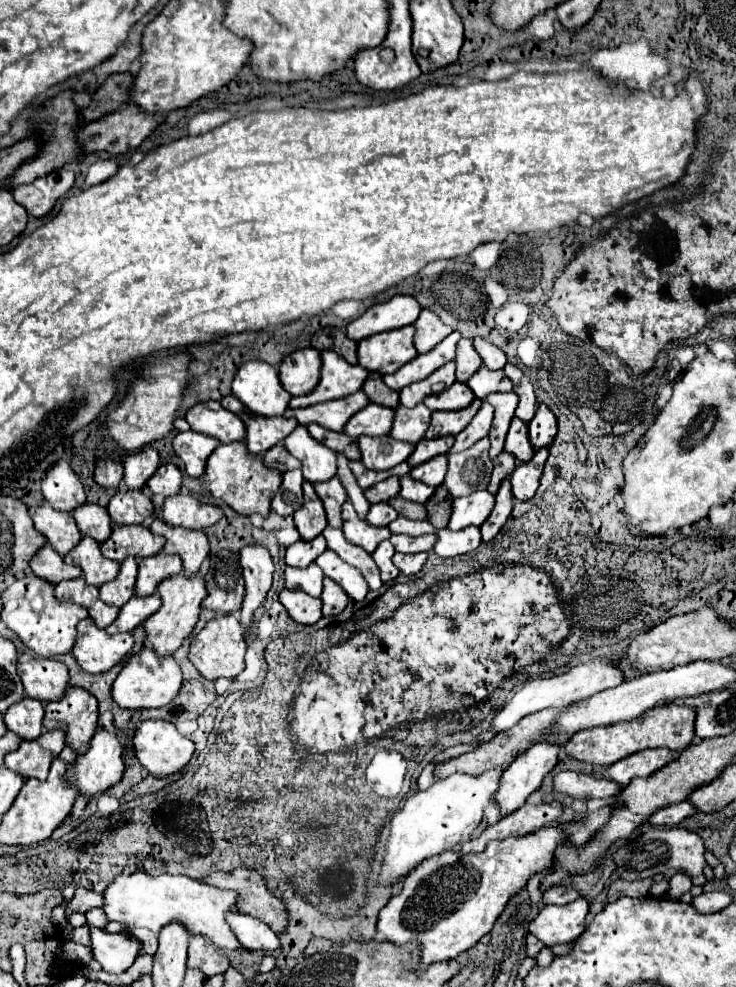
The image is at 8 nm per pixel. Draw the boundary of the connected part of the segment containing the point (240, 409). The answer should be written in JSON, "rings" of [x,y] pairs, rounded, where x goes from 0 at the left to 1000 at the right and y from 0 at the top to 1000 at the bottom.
{"rings":[[[306,401],[300,405],[300,411],[306,411],[308,415],[314,415],[317,419],[322,419],[336,436],[333,442],[333,450],[338,460],[360,460],[368,452],[379,450],[382,446],[387,446],[398,434],[404,432],[401,424],[387,424],[387,421],[371,421],[371,424],[360,424],[360,421],[349,421],[341,415],[336,415],[319,401]]]}

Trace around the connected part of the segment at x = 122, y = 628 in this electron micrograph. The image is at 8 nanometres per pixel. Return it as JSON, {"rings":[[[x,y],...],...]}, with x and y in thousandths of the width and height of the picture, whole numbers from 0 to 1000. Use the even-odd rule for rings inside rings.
{"rings":[[[213,602],[208,604],[181,604],[162,620],[162,626],[143,636],[145,642],[159,642],[159,640],[178,640],[183,634],[194,632],[208,620],[213,620],[213,616],[219,614],[219,606]]]}

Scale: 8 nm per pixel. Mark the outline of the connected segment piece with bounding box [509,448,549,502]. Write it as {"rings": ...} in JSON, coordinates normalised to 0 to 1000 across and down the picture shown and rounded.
{"rings":[[[735,454],[735,456],[727,458],[727,462],[719,468],[705,470],[700,474],[700,478],[694,480],[692,488],[694,488],[694,498],[697,498],[697,503],[702,507],[713,509],[713,507],[727,503],[727,498],[732,494],[732,484],[735,484],[738,472],[743,468],[743,462],[746,462],[746,456]]]}

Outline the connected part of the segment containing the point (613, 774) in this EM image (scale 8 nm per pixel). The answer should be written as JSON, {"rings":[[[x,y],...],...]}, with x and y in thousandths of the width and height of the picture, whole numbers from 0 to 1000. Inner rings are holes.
{"rings":[[[890,758],[890,760],[871,760],[860,766],[852,766],[825,778],[825,788],[838,792],[844,798],[849,798],[860,788],[879,788],[890,780],[901,778],[912,770],[920,768],[920,762],[912,762],[906,758]]]}

